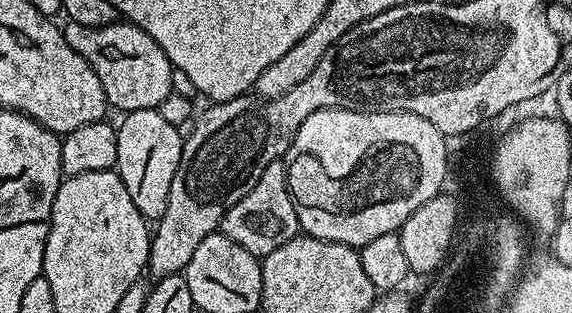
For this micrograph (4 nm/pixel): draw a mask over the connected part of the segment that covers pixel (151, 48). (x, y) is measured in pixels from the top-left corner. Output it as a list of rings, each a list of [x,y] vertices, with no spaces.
[[[118,21],[106,27],[88,27],[78,23],[66,22],[63,30],[67,45],[79,53],[95,69],[95,77],[99,77],[99,85],[103,85],[105,102],[110,108],[118,107],[121,113],[138,111],[139,109],[155,109],[174,90],[173,75],[175,68],[169,58],[163,53],[163,49],[144,29],[132,21]]]

